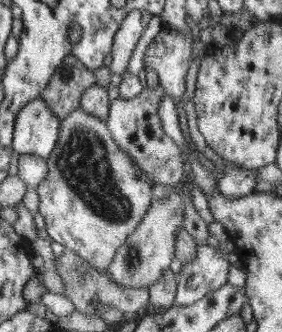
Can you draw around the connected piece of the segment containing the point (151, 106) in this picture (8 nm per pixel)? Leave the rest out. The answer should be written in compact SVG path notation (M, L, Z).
M160 85L157 87L147 86L137 97L113 99L110 102L109 113L105 122L115 144L131 156L133 164L137 168L141 168L143 176L147 176L149 183L167 184L172 188L175 183L186 180L189 171L179 146L161 127L159 104L163 100L163 94L165 94L165 89Z

